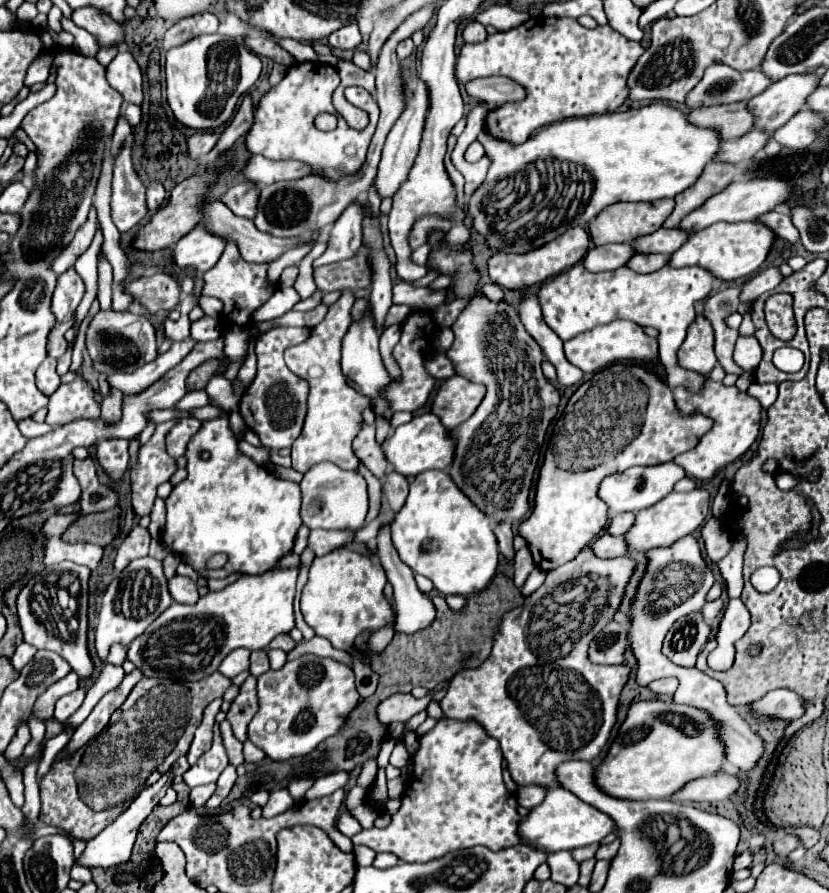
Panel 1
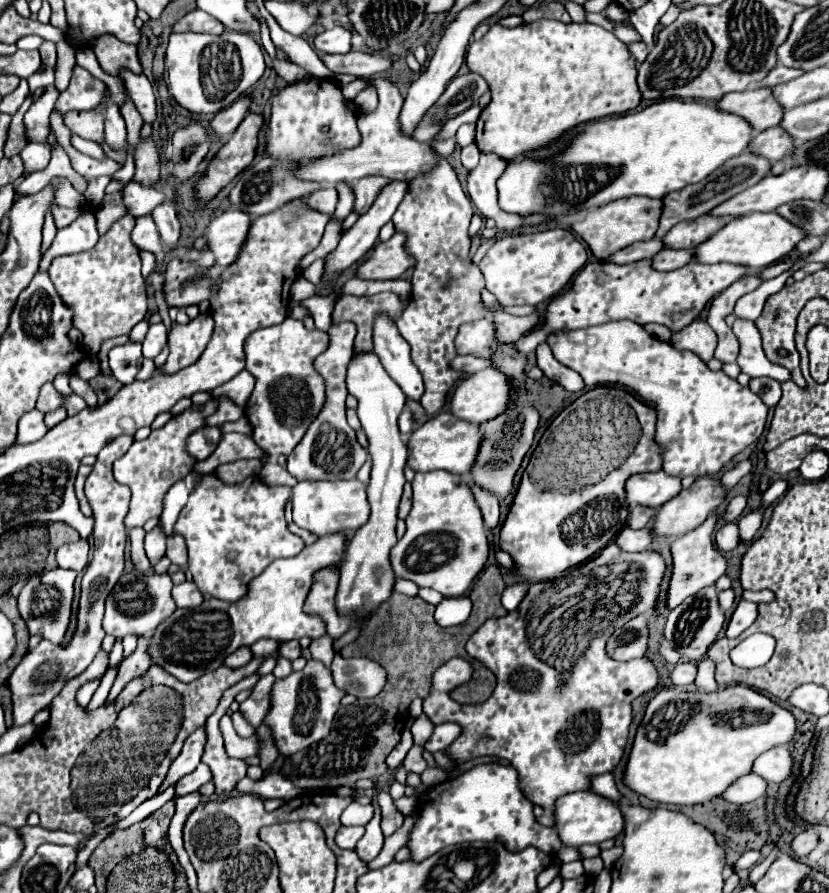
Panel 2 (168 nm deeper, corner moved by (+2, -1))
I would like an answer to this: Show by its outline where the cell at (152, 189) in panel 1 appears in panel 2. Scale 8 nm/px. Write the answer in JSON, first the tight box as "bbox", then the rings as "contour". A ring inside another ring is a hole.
{"bbox":[152,203,180,249],"contour":[[[164,203],[164,205],[158,205],[154,211],[152,211],[152,217],[158,225],[158,231],[160,231],[160,239],[162,243],[168,245],[168,249],[176,247],[178,239],[180,239],[180,221],[176,217],[176,209],[172,203]]]}

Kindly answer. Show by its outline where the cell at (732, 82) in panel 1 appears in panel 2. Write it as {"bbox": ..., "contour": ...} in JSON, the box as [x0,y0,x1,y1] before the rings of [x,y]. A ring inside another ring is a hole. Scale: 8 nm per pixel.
{"bbox":[758,65,804,87],"contour":[[[776,65],[776,67],[768,73],[768,77],[766,77],[764,81],[760,81],[758,85],[762,85],[762,87],[774,87],[774,85],[780,85],[780,83],[784,83],[784,81],[796,79],[796,77],[800,77],[802,73],[804,73],[802,69],[788,69],[788,67],[784,67],[784,65]]]}

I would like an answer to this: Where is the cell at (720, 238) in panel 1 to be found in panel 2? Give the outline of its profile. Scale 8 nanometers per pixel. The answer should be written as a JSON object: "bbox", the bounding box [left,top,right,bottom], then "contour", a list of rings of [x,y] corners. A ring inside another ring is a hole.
{"bbox":[694,211,806,269],"contour":[[[776,211],[750,213],[740,219],[734,219],[726,227],[722,227],[716,235],[712,235],[708,241],[698,245],[694,249],[694,255],[696,255],[696,261],[700,261],[700,263],[726,261],[726,263],[746,265],[750,269],[762,269],[762,267],[768,267],[768,265],[780,261],[782,257],[786,257],[804,237],[806,237],[806,233],[800,227],[786,221]]]}

